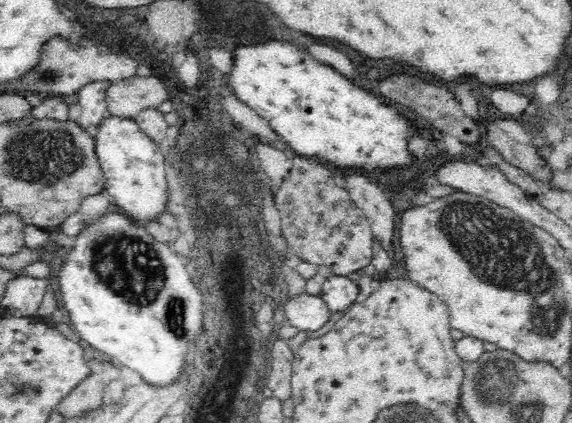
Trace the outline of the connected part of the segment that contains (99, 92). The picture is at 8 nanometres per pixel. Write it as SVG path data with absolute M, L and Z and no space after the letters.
M92 80L78 88L78 103L82 106L81 114L77 120L84 128L92 129L94 124L105 116L107 112L107 90L114 80Z

